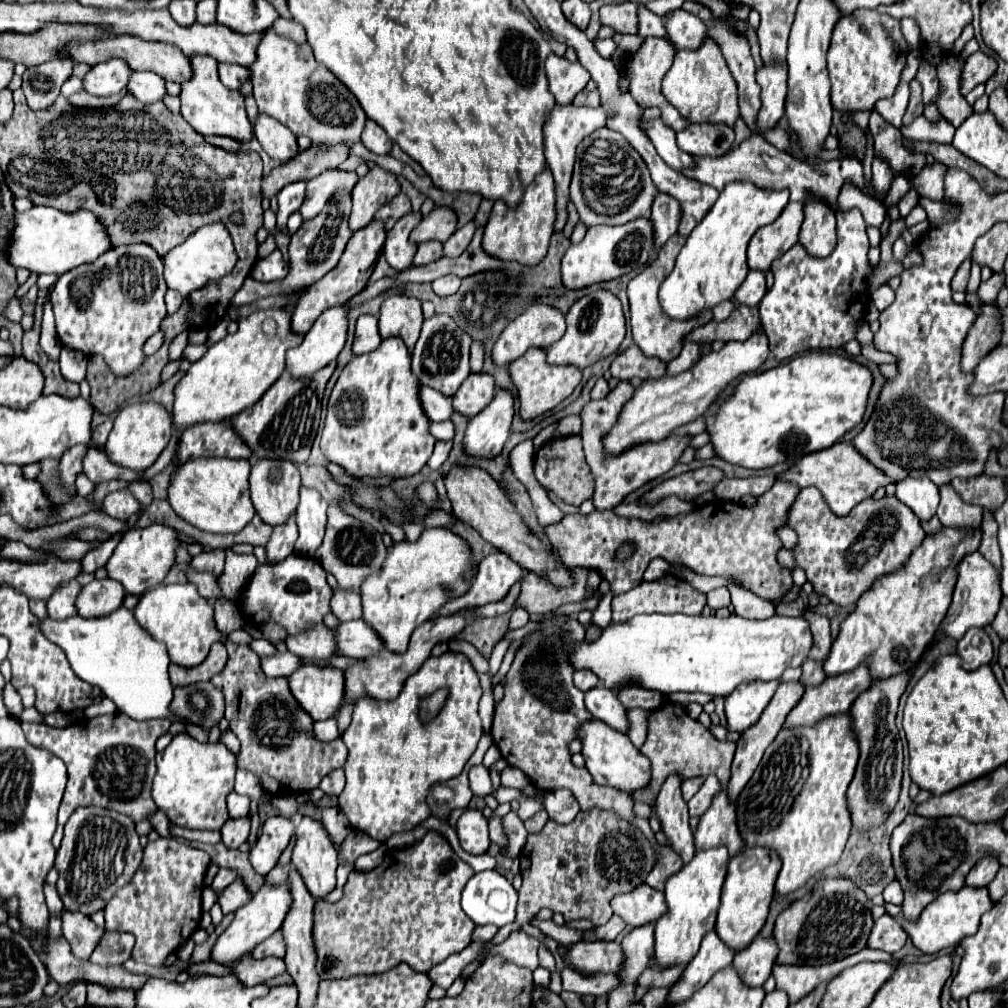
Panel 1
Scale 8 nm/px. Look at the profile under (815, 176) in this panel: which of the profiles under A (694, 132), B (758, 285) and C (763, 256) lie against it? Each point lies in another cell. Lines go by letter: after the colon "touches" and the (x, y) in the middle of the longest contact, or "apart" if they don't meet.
A: touches (713, 156)
B: apart
C: touches (796, 201)

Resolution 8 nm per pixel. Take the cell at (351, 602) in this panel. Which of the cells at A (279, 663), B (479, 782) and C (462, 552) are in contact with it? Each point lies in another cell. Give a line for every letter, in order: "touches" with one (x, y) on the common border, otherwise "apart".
A: apart
B: apart
C: touches (361, 605)

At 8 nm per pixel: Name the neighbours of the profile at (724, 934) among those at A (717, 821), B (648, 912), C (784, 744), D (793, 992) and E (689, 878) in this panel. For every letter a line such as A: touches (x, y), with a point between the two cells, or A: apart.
A: touches (738, 853)
B: apart
C: touches (771, 851)
D: apart
E: touches (721, 892)

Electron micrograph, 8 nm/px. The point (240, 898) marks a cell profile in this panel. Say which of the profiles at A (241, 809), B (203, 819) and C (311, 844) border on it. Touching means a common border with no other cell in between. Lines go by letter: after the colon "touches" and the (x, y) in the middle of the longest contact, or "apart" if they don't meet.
A: apart
B: apart
C: apart

